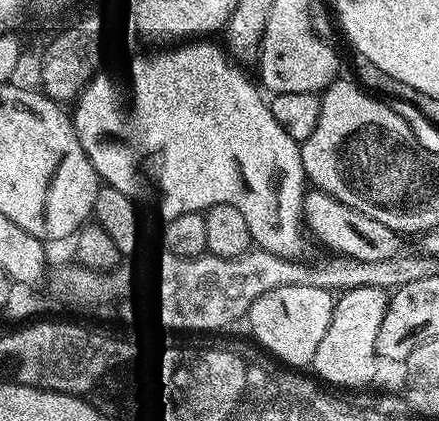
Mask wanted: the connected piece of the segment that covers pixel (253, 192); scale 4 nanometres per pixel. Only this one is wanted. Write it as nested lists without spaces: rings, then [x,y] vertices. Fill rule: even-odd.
[[[199,39],[169,53],[137,58],[131,65],[131,102],[116,109],[118,87],[102,75],[88,81],[73,109],[75,133],[81,147],[100,182],[136,203],[155,201],[164,222],[169,223],[182,213],[203,213],[215,205],[232,205],[245,215],[251,240],[258,248],[278,257],[302,258],[305,225],[297,199],[304,196],[309,182],[301,163],[300,142],[293,140],[285,127],[273,119],[260,86],[256,82],[255,86],[209,42]]]

